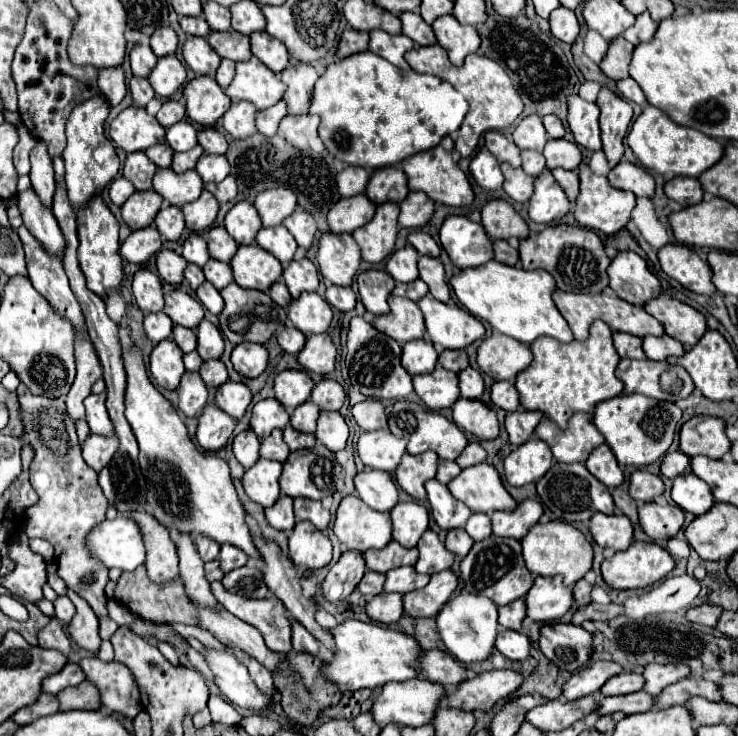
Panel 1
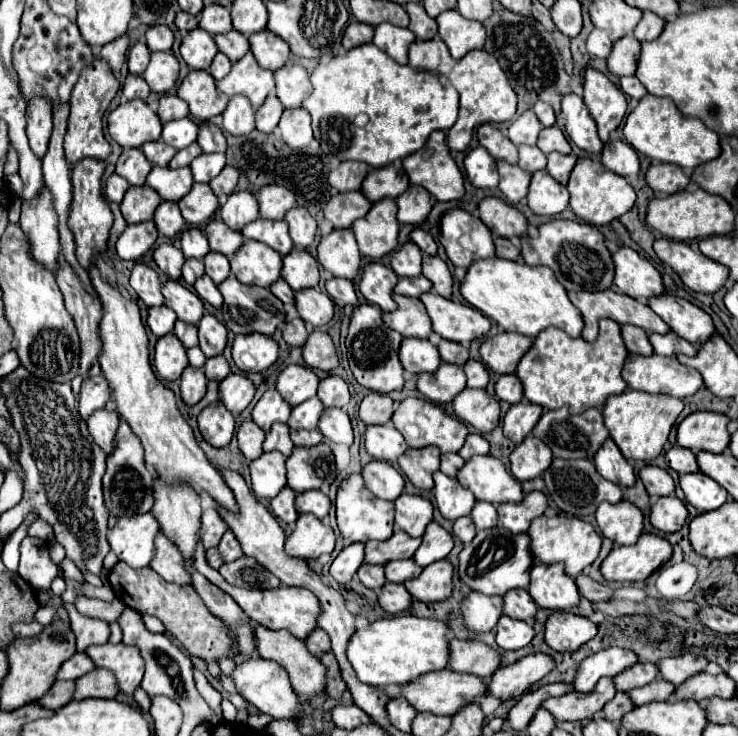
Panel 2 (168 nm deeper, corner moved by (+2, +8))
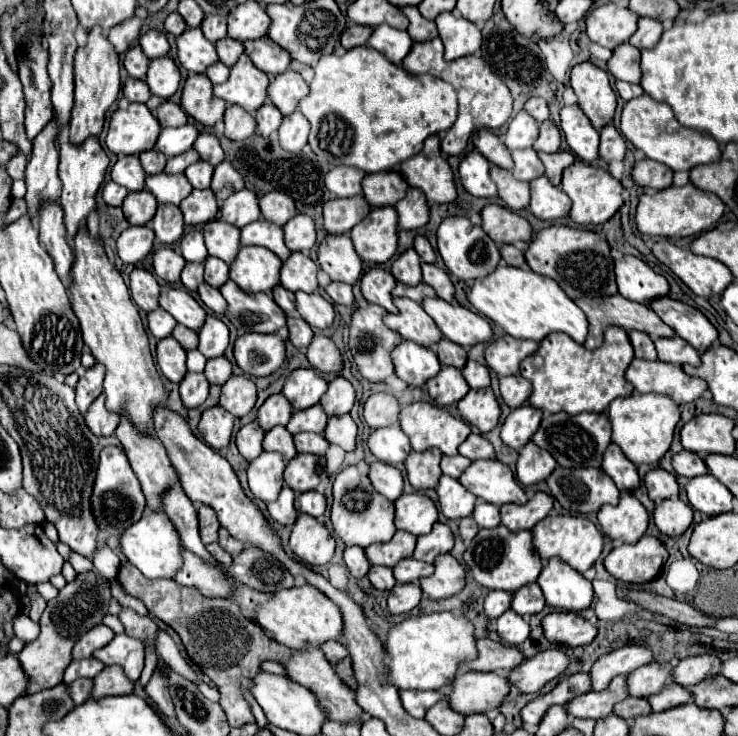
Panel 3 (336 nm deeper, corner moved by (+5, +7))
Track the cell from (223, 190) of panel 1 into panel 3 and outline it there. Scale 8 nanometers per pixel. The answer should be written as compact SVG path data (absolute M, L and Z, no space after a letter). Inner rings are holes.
M224 161L222 165L216 165L214 177L212 177L212 191L218 199L218 203L222 203L226 197L230 197L232 193L236 193L240 189L244 189L242 175L228 161Z

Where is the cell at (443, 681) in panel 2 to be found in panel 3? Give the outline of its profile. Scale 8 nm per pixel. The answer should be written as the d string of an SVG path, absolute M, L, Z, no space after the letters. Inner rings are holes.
M466 671L454 679L450 689L446 699L456 711L462 715L486 713L488 709L502 705L504 697L510 693L510 681L494 671Z

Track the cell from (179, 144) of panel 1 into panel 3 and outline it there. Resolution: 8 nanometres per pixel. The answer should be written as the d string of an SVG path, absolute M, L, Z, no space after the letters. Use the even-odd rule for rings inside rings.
M190 123L182 125L182 127L174 127L174 129L166 127L166 129L162 129L156 145L164 155L174 157L174 155L180 155L180 153L192 149L196 137L198 137L198 129Z

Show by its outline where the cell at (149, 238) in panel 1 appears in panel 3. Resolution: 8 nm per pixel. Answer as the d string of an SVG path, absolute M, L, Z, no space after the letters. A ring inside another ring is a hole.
M148 225L128 227L122 231L122 235L116 241L118 257L126 265L134 265L152 251L152 243L154 243L154 231Z

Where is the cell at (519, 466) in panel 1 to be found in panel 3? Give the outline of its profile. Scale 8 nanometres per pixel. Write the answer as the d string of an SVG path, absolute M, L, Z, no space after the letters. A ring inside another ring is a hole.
M530 441L526 443L526 447L520 449L520 457L516 463L516 477L522 485L534 485L548 479L554 467L556 467L554 457L546 449L540 449Z

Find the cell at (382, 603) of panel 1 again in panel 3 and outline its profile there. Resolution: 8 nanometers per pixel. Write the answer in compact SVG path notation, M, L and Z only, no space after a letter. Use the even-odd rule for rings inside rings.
M408 583L408 585L396 585L392 591L390 591L390 597L388 597L388 609L390 613L394 615L400 615L400 613L410 613L422 599L422 589L418 583Z

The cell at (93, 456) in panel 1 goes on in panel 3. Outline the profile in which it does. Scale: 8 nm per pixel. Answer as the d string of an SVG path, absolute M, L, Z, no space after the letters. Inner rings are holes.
M104 393L90 405L90 409L88 409L88 413L86 413L86 423L88 423L88 427L94 431L94 435L112 435L114 431L116 431L116 427L118 427L118 423L120 423L120 417L118 417L118 413L112 413L112 411L108 411L106 409L106 405L104 405Z

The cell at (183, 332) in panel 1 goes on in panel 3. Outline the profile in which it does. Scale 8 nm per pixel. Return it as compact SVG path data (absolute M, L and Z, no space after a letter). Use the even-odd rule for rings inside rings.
M176 325L174 327L174 333L172 333L172 337L186 349L186 351L190 351L190 349L196 349L198 347L198 333L196 331L192 331L192 329L188 329L188 327L182 327L182 325Z

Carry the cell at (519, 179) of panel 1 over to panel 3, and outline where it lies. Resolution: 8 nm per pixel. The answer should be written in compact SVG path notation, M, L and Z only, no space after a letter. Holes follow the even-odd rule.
M492 165L492 169L490 169L490 177L496 183L498 195L506 203L508 209L520 211L520 209L528 207L528 203L530 203L530 189L528 189L526 181L514 179L512 171L500 169L496 165Z

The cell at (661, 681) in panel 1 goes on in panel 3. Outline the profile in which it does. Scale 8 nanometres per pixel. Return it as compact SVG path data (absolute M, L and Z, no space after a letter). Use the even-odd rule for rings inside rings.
M698 655L698 657L686 657L678 661L674 667L674 681L684 687L694 687L696 683L718 675L722 669L722 661L714 655Z

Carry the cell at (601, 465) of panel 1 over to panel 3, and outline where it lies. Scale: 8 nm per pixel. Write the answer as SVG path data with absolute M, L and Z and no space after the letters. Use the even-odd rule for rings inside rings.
M610 443L610 447L606 449L602 469L612 477L620 491L634 491L640 487L640 475L636 465L622 453L616 443Z

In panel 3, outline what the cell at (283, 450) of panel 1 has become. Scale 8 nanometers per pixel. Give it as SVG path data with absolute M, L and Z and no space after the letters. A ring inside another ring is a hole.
M274 427L264 437L264 451L278 451L286 461L296 457L296 447L292 435L284 427Z

